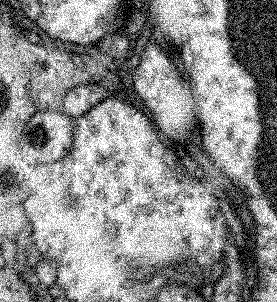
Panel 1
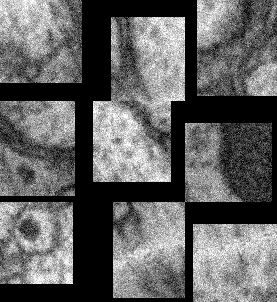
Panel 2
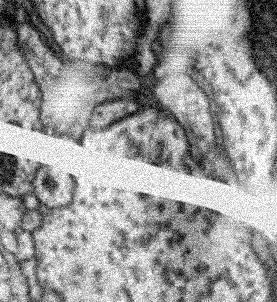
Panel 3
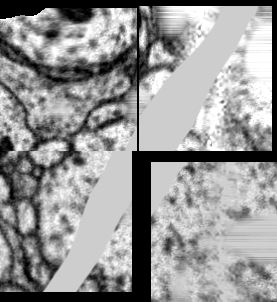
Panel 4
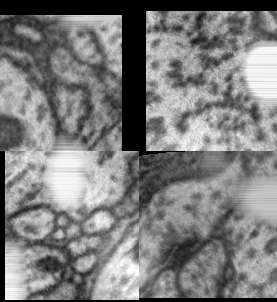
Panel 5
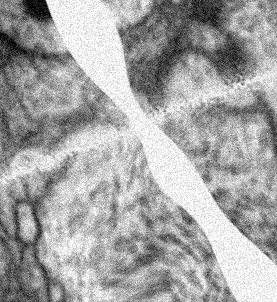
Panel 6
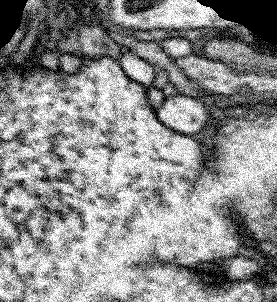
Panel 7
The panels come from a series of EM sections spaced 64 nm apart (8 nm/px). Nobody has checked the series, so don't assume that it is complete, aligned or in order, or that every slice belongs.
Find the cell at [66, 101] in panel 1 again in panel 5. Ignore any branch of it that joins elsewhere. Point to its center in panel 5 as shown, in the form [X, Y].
[85, 48]

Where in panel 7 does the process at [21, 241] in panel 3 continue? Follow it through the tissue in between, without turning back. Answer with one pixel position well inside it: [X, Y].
[145, 75]

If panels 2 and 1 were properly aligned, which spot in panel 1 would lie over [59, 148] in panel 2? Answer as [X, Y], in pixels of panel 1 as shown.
[77, 42]

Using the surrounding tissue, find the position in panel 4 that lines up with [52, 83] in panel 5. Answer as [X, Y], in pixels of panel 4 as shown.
[96, 76]

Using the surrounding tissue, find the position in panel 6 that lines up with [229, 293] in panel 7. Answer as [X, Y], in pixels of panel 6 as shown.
[247, 41]

